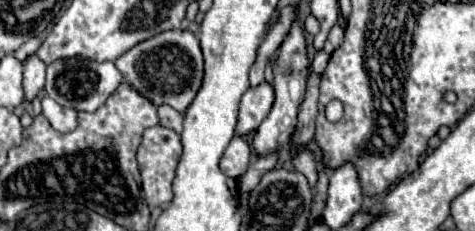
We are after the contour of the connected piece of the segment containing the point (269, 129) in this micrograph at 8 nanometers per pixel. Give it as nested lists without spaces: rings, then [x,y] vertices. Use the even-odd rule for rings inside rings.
[[[293,24],[291,32],[285,36],[283,44],[279,46],[279,56],[277,62],[273,64],[273,88],[275,88],[275,104],[269,112],[269,116],[261,122],[261,126],[255,130],[253,136],[253,150],[257,156],[267,156],[273,150],[281,150],[297,124],[297,108],[303,102],[305,96],[305,80],[309,76],[309,60],[307,60],[307,50],[305,50],[305,36],[301,26]]]

